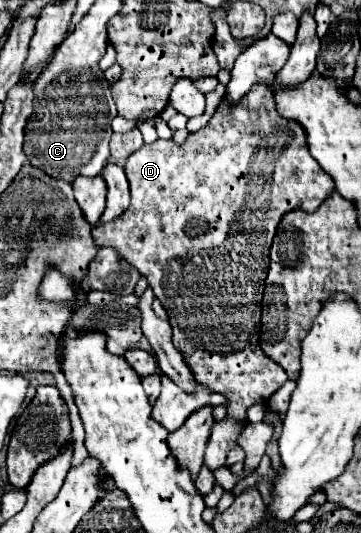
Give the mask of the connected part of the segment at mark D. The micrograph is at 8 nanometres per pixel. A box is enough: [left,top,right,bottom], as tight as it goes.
[91,84,335,470]

